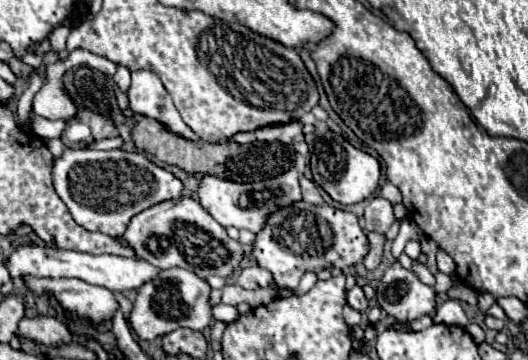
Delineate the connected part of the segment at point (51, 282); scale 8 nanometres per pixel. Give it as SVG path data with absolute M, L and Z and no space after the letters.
M26 274L22 280L34 296L52 294L66 312L76 314L78 318L88 318L94 324L110 320L120 308L114 292L78 278L38 278Z

